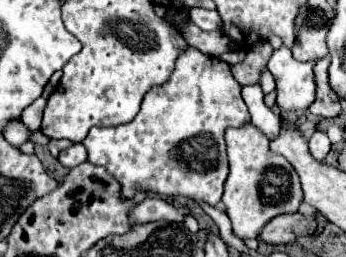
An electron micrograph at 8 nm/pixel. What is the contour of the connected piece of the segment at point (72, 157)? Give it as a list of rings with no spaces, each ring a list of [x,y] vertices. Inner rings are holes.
[[[75,143],[64,149],[64,156],[58,156],[59,162],[68,169],[86,161],[86,147],[82,143]]]

